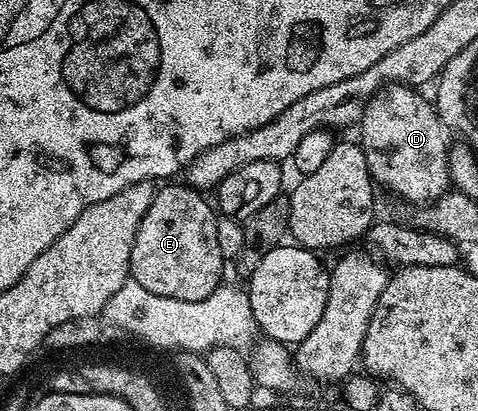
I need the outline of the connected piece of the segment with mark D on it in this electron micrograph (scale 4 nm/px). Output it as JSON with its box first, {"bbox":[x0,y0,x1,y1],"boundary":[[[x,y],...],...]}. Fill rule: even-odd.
{"bbox":[358,81,450,205],"boundary":[[[393,81],[381,87],[380,90],[376,92],[375,97],[366,105],[364,115],[360,118],[358,130],[360,130],[361,140],[359,139],[359,142],[363,146],[364,156],[368,162],[368,172],[371,173],[373,180],[375,180],[379,186],[381,183],[381,185],[384,186],[386,190],[393,191],[393,193],[396,194],[398,198],[405,199],[405,201],[408,203],[424,203],[420,205],[428,205],[439,199],[445,191],[449,190],[450,180],[448,178],[448,149],[450,143],[449,140],[444,140],[444,135],[446,136],[446,128],[444,124],[441,123],[439,117],[436,116],[435,106],[433,106],[429,100],[427,103],[427,101],[424,100],[423,97],[420,96],[416,91],[419,90],[417,90],[415,86],[405,85],[400,81]]]}

